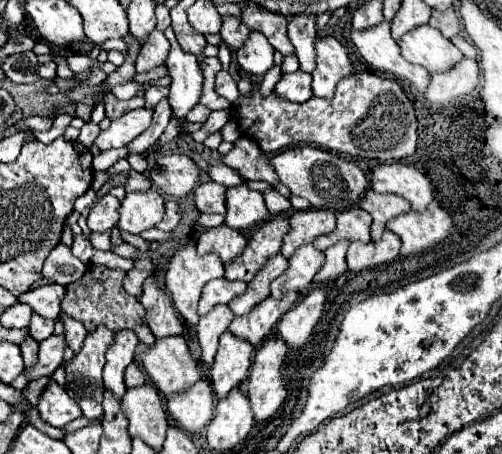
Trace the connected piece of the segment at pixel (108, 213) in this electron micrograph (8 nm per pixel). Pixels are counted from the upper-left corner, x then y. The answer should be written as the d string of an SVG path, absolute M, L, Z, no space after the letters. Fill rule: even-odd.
M105 194L93 204L87 224L89 230L93 232L105 232L111 230L117 224L117 220L119 220L119 200L111 194Z

